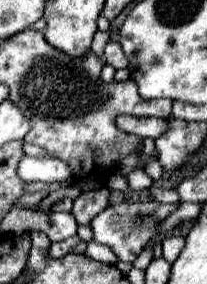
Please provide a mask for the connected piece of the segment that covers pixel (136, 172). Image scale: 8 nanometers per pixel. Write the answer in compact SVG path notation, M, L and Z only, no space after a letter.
M135 167L133 171L129 171L127 173L127 185L129 185L129 189L133 189L133 191L141 191L141 189L149 189L151 187L151 183L153 183L153 179L143 171L143 169L139 169L139 167Z

